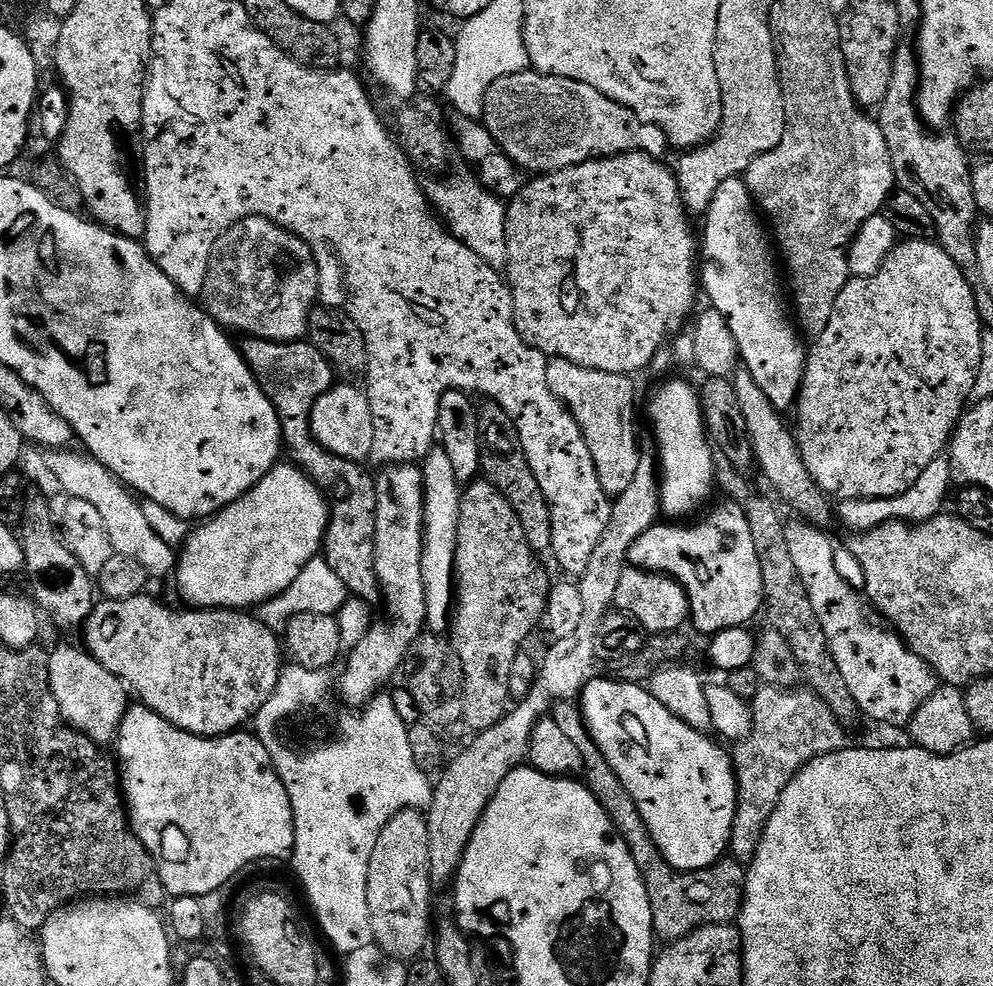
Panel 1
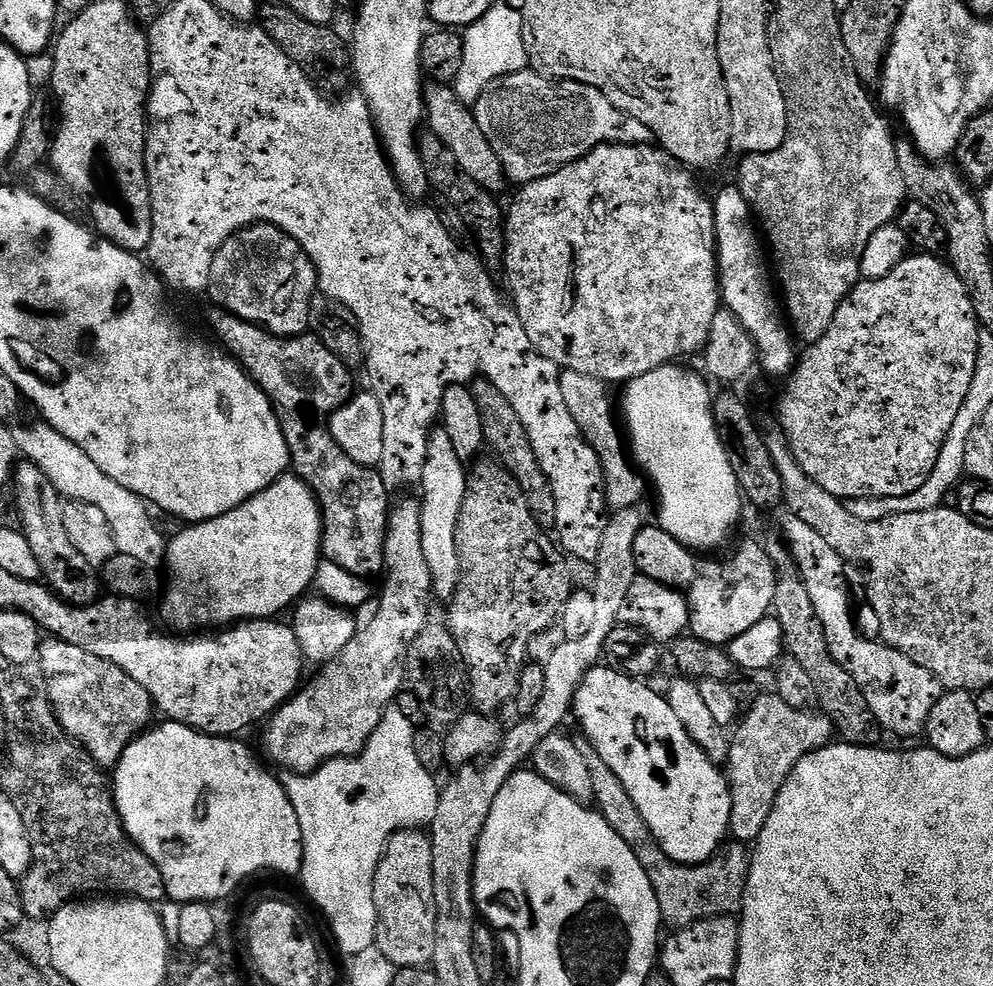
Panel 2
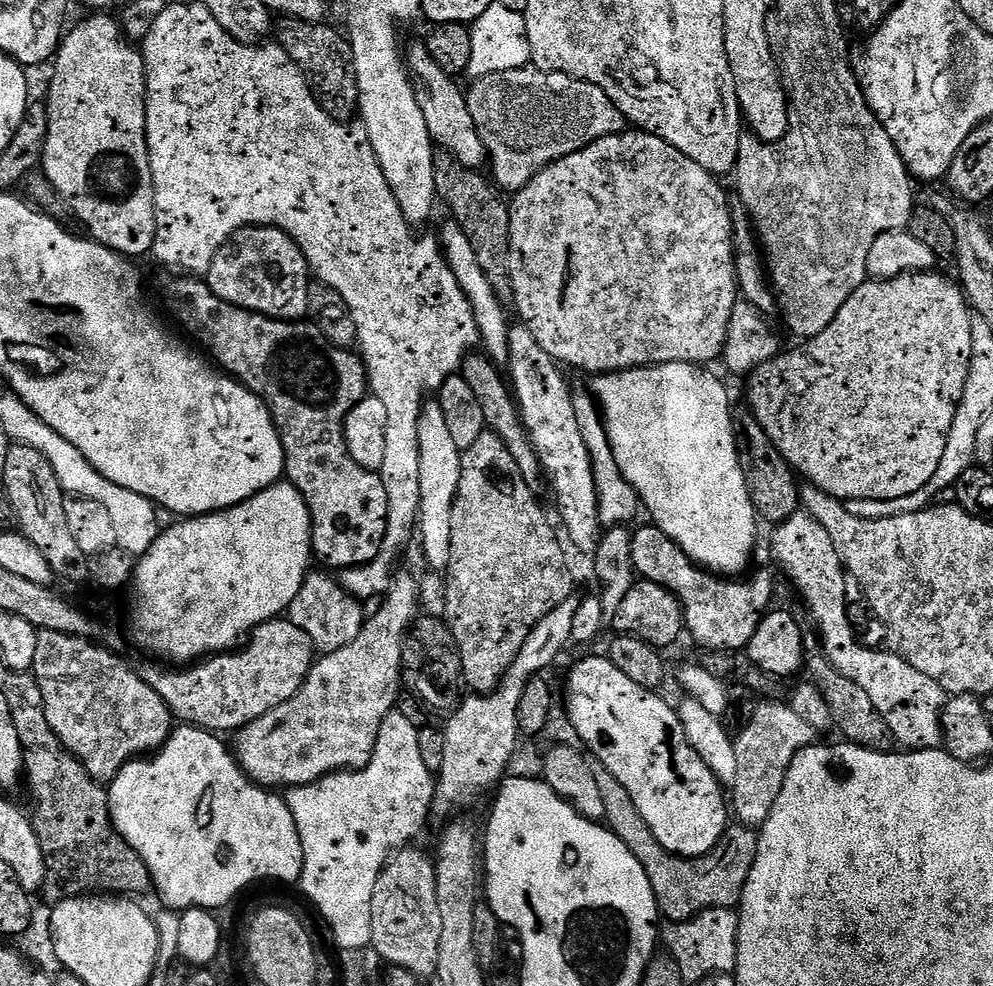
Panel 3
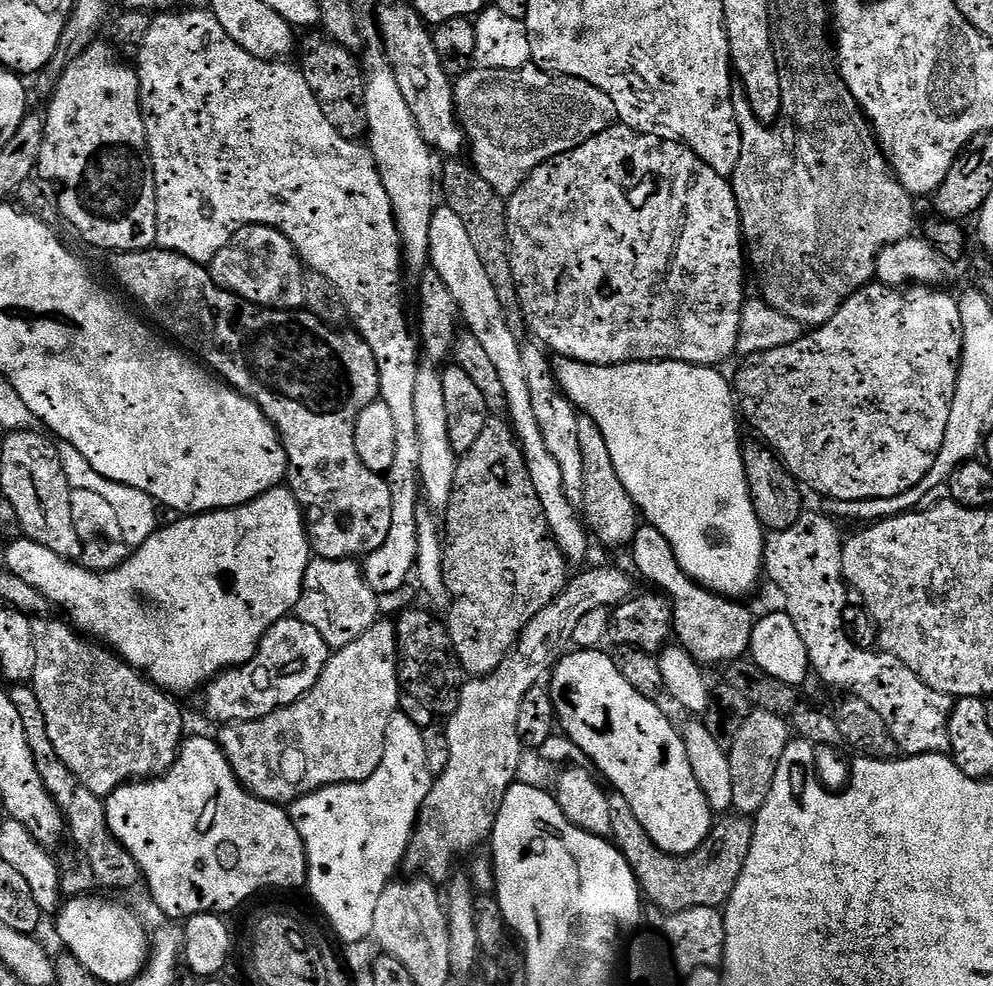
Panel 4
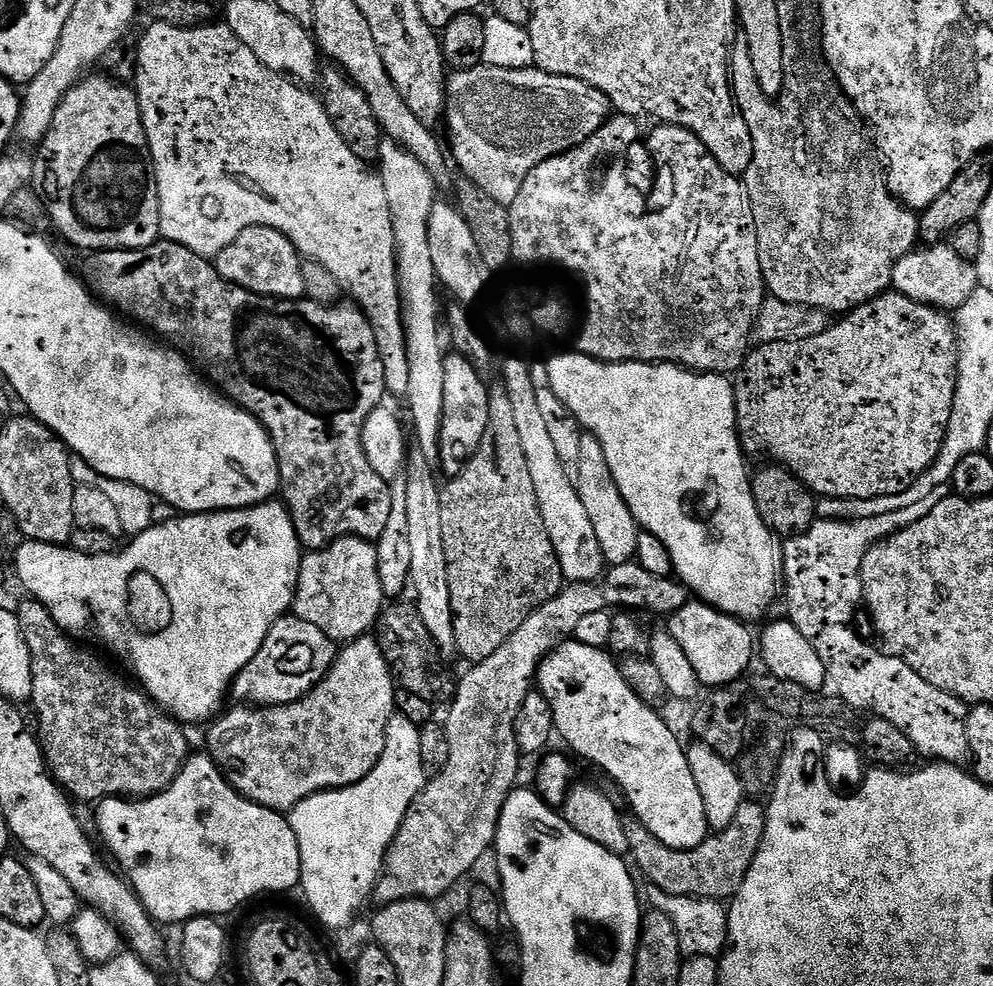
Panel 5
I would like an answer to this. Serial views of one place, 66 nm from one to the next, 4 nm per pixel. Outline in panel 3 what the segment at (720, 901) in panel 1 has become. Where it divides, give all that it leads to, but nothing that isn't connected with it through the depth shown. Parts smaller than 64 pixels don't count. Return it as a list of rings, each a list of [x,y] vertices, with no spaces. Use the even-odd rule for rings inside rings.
[[[589,759],[588,765],[590,774],[594,774],[594,782],[598,782],[598,791],[602,794],[602,803],[606,809],[603,823],[615,836],[622,838],[630,854],[634,854],[634,858],[642,862],[642,870],[646,870],[646,878],[650,878],[650,886],[654,890],[656,905],[669,921],[689,920],[708,908],[736,908],[739,905],[744,883],[756,857],[758,836],[753,829],[729,827],[706,854],[691,858],[673,856],[656,841],[642,814],[638,814],[638,810],[632,805],[626,786],[622,786],[622,782],[618,782],[618,778],[614,778],[614,774],[610,774],[610,770],[606,770],[600,760]]]

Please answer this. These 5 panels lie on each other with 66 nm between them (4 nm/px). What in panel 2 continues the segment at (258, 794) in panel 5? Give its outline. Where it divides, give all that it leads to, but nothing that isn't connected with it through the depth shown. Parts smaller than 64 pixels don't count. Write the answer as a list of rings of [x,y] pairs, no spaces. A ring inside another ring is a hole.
[[[400,500],[391,505],[388,513],[388,533],[384,535],[384,589],[378,592],[378,607],[371,620],[350,638],[350,642],[329,664],[323,665],[312,681],[305,683],[287,704],[277,708],[268,717],[264,728],[264,752],[280,768],[289,773],[314,772],[328,760],[340,756],[359,756],[370,734],[384,717],[384,711],[393,707],[394,701],[406,684],[408,651],[430,623],[428,599],[433,599],[432,579],[426,566],[426,554],[422,554],[422,518],[420,501]]]

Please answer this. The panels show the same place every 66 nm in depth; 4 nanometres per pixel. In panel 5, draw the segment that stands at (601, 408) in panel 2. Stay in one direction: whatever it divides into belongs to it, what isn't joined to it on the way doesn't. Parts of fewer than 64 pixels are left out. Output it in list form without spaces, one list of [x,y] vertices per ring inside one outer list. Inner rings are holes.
[[[591,434],[580,436],[578,458],[574,465],[574,479],[578,498],[582,498],[582,506],[586,506],[586,514],[598,533],[602,542],[604,559],[609,565],[630,564],[636,560],[638,538],[642,531],[636,523],[634,514],[630,514],[630,506],[626,506],[626,498],[622,498],[622,490],[618,490],[618,482],[614,482],[614,474],[610,474],[610,462],[606,462],[606,450],[602,450],[602,442]]]

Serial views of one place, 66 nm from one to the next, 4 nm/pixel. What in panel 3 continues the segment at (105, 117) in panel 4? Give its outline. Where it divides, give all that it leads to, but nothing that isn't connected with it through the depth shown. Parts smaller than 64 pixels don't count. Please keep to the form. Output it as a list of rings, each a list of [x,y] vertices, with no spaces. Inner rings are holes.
[[[115,15],[85,16],[88,17],[72,33],[69,31],[61,39],[51,65],[52,81],[46,95],[48,137],[42,171],[64,201],[67,211],[84,223],[83,231],[91,239],[125,258],[147,257],[156,237],[156,207],[148,153],[148,79],[144,53],[133,41],[126,39]]]

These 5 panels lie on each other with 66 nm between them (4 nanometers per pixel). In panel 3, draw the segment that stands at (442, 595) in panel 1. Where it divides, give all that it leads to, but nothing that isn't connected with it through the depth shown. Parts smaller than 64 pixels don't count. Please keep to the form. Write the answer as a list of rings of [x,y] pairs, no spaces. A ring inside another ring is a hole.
[[[438,402],[425,403],[418,418],[418,479],[422,485],[420,514],[418,517],[418,544],[424,547],[424,556],[432,568],[447,569],[450,563],[450,510],[462,474],[460,458],[462,449],[450,435],[446,414]]]

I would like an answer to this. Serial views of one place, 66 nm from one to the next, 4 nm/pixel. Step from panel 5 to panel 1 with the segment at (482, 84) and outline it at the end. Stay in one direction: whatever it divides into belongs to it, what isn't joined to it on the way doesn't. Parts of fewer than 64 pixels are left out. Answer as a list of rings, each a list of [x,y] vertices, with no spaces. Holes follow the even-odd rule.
[[[526,71],[498,78],[490,90],[486,90],[482,123],[490,130],[490,138],[502,146],[506,158],[514,162],[526,174],[547,174],[578,166],[582,162],[601,156],[621,156],[627,152],[645,152],[647,156],[663,157],[670,145],[666,134],[658,126],[648,124],[638,114],[606,98],[594,86],[574,82],[570,78],[544,76],[540,72]]]

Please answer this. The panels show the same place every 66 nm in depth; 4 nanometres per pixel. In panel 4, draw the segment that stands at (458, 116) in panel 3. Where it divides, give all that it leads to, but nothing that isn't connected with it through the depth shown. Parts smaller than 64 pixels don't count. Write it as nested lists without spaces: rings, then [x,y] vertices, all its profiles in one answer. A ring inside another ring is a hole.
[[[411,3],[382,5],[374,24],[378,29],[379,39],[382,41],[382,51],[388,57],[388,64],[392,68],[394,78],[398,78],[398,90],[402,90],[402,98],[406,98],[406,106],[410,106],[410,114],[414,114],[414,122],[422,138],[428,143],[429,148],[435,150],[439,155],[441,152],[444,158],[459,157],[460,151],[465,151],[466,141],[464,127],[456,116],[456,99],[452,93],[454,80],[453,77],[446,74],[446,70],[442,70],[438,62],[438,50],[434,50],[429,25],[425,24],[424,19]]]

